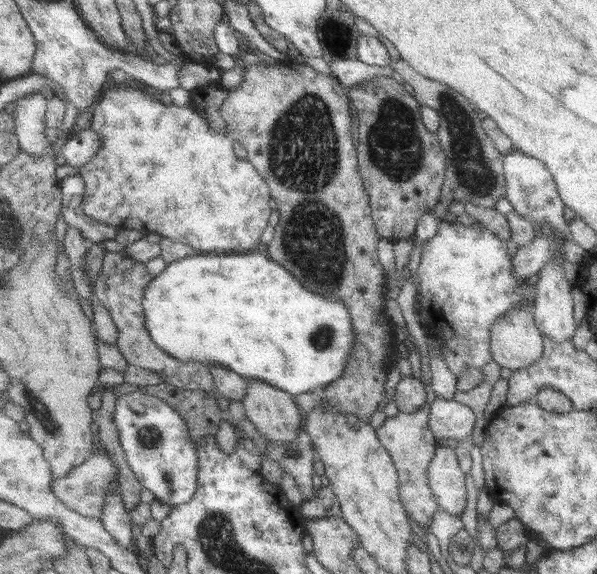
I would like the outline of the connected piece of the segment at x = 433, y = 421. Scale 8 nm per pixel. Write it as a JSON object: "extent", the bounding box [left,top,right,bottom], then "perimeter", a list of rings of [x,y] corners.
{"extent":[428,396,477,443],"perimeter":[[[436,396],[430,404],[428,427],[436,440],[454,438],[465,443],[477,422],[475,413],[465,403]]]}

